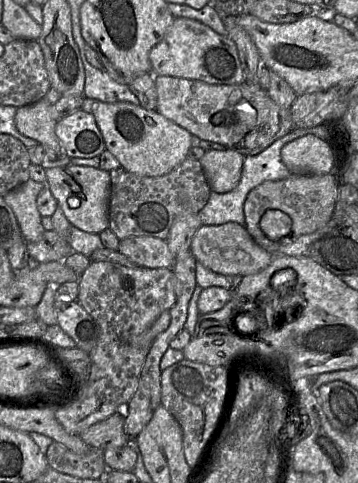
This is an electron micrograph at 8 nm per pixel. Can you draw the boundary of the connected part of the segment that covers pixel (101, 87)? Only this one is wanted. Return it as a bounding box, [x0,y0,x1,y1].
[84,56,138,105]

